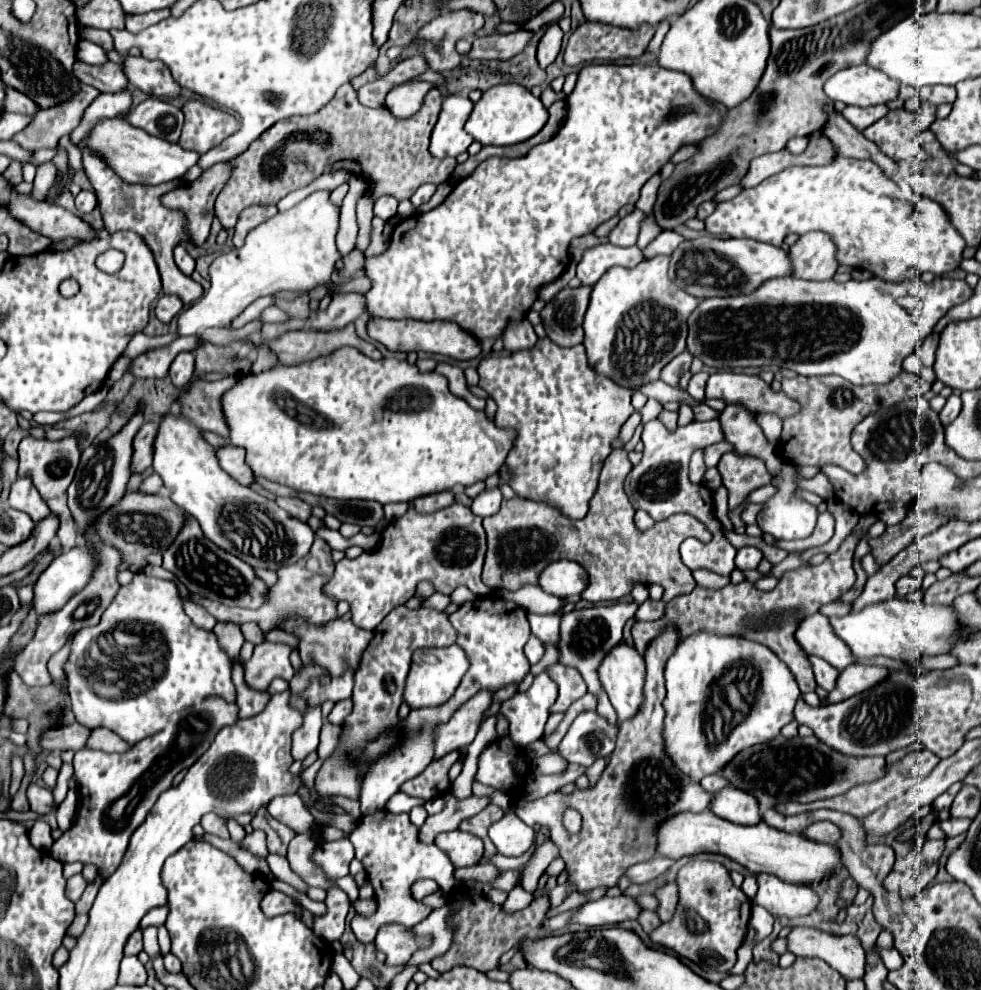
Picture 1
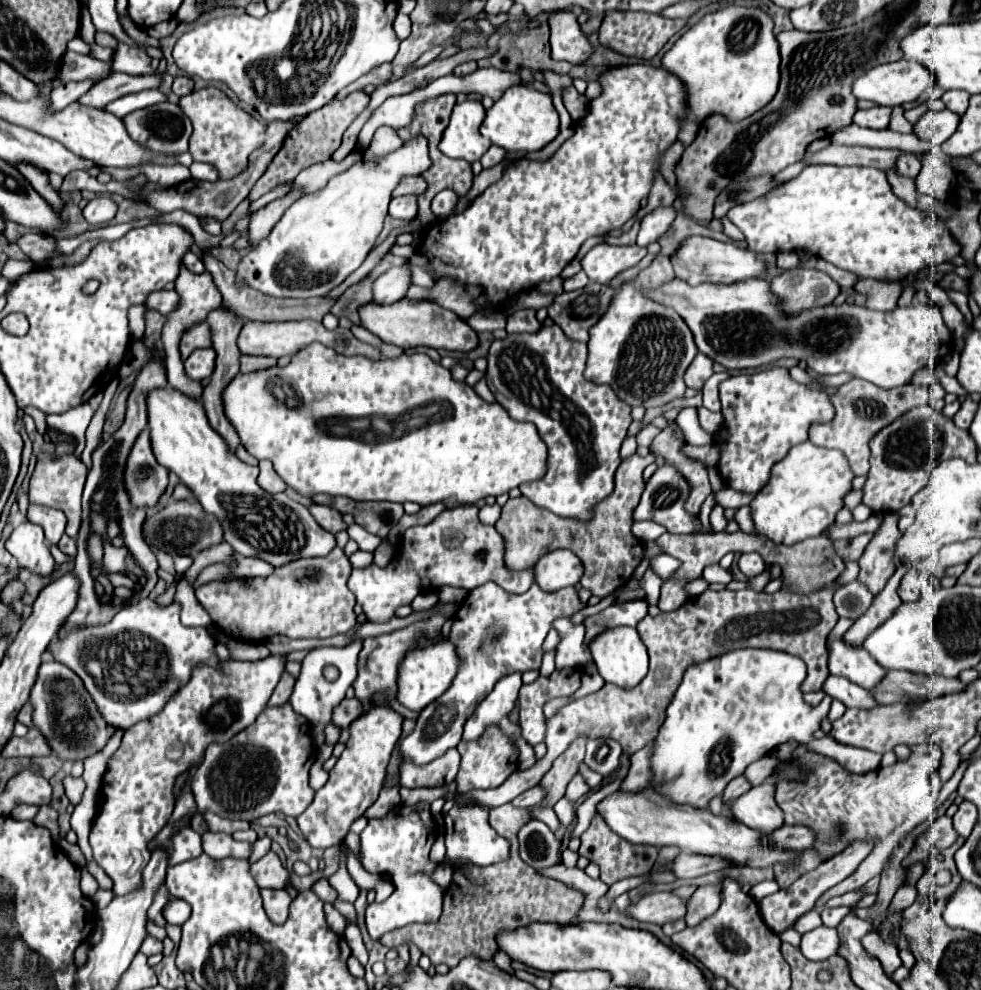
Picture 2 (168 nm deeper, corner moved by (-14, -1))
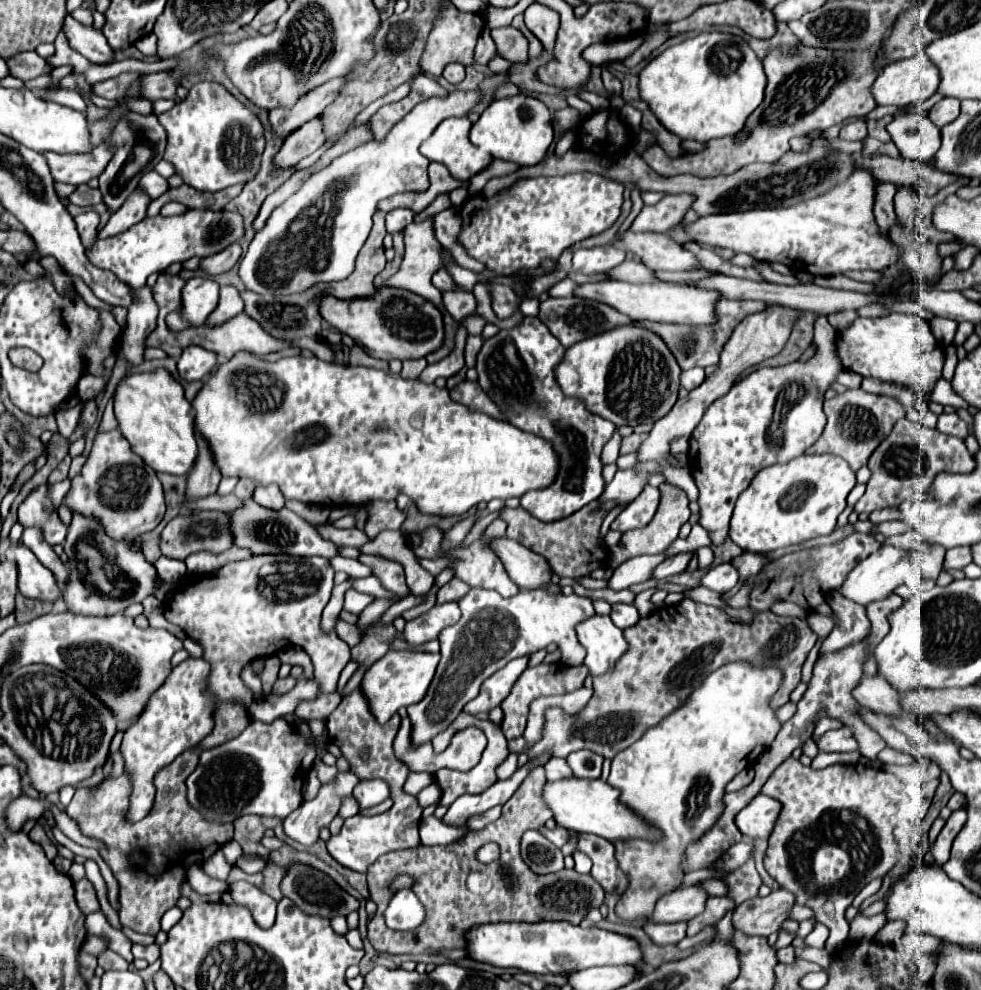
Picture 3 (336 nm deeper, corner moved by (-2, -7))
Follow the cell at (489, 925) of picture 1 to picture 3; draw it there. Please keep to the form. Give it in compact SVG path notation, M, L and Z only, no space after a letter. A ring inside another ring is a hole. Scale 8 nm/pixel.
M536 767L524 781L522 785L516 789L516 793L512 795L512 799L506 801L502 815L498 821L488 823L488 827L484 827L482 831L468 831L462 839L450 843L450 845L438 845L438 847L426 847L420 845L416 849L402 849L402 851L392 851L386 853L382 857L376 859L374 867L368 869L368 887L370 887L370 895L372 901L378 905L378 913L374 923L368 925L368 941L372 943L372 947L378 953L390 953L390 955L428 955L428 957L438 957L442 951L450 951L450 949L466 949L468 941L466 941L466 933L472 927L478 925L486 925L486 923L512 923L512 921L568 921L578 925L584 915L592 909L602 905L604 901L604 889L590 877L590 875L580 875L574 869L562 869L558 873L550 873L550 875L536 875L532 873L526 863L520 857L520 837L524 831L528 829L538 829L542 827L550 817L552 811L550 807L546 807L546 803L542 803L542 787L546 785L546 771L544 767ZM486 843L498 843L500 845L500 861L492 863L492 865L482 865L476 861L476 851L480 845ZM476 871L482 873L490 879L490 883L482 883L482 887L478 891L470 891L466 879L468 875ZM400 873L408 873L416 879L416 885L412 887L412 891L418 895L418 899L422 901L422 905L426 907L426 921L414 929L414 931L392 931L384 925L382 921L382 913L386 909L386 905L390 903L394 891L388 889L390 881L400 875Z

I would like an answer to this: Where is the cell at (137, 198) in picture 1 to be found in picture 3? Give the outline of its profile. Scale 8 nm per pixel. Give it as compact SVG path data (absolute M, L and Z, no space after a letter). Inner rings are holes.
M192 277L186 281L182 289L182 307L166 317L166 325L170 331L182 331L186 327L204 325L206 317L218 305L218 289L216 281L206 277Z

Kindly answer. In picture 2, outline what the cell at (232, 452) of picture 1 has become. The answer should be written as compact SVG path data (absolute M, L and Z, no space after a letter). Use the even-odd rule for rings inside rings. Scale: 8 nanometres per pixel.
M260 461L260 475L258 475L258 485L268 491L268 493L282 493L286 489L286 483L276 475L274 467L270 461Z

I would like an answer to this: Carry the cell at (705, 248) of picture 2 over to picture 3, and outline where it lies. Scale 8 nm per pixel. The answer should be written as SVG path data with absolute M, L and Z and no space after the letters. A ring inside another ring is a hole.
M632 233L622 237L626 251L640 257L652 271L696 271L700 269L698 257L684 245L676 243L666 233Z

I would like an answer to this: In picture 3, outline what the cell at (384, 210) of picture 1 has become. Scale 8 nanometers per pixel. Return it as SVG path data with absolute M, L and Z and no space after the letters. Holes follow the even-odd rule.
M398 207L392 209L390 213L386 213L386 229L388 233L396 233L402 231L406 225L410 225L414 219L414 211L406 209L406 207Z

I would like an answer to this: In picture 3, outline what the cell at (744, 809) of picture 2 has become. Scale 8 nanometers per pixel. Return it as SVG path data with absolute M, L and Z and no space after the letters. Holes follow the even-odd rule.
M756 795L738 815L736 827L750 839L768 839L778 819L780 803L768 795Z

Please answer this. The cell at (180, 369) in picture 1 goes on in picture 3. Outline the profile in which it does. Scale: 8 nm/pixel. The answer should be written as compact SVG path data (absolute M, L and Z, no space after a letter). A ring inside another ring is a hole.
M190 345L178 359L178 375L186 381L198 381L204 379L214 369L214 363L216 355L212 351Z

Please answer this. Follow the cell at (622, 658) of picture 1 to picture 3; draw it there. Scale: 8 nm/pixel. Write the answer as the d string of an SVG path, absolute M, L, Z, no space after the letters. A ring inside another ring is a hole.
M594 615L576 627L580 645L586 649L584 665L592 677L614 671L618 659L628 651L624 633L612 623L610 615Z

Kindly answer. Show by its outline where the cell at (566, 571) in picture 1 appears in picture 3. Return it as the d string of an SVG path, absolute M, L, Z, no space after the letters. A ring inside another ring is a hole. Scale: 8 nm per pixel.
M498 539L492 543L494 551L502 559L510 579L520 589L540 589L542 585L550 583L552 567L546 563L546 557L522 547L518 541L512 539Z

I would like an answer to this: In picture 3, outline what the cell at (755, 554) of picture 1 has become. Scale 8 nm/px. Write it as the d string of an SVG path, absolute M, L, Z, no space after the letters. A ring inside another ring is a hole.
M732 563L716 565L716 567L708 569L706 575L702 577L702 585L712 591L718 591L718 593L730 591L736 583L738 583L738 571L732 567Z

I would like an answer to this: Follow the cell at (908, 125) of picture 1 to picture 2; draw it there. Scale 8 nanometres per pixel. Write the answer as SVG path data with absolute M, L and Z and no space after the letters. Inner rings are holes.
M906 155L906 157L900 157L898 159L898 175L902 177L916 177L922 169L922 161L918 161L918 157L912 157L912 155Z

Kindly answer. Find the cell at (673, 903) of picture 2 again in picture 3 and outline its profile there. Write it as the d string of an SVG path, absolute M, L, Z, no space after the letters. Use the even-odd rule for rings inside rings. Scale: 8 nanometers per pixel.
M690 885L684 889L676 889L672 893L662 895L654 911L650 915L650 923L676 923L676 921L688 921L704 911L706 893L698 885Z

